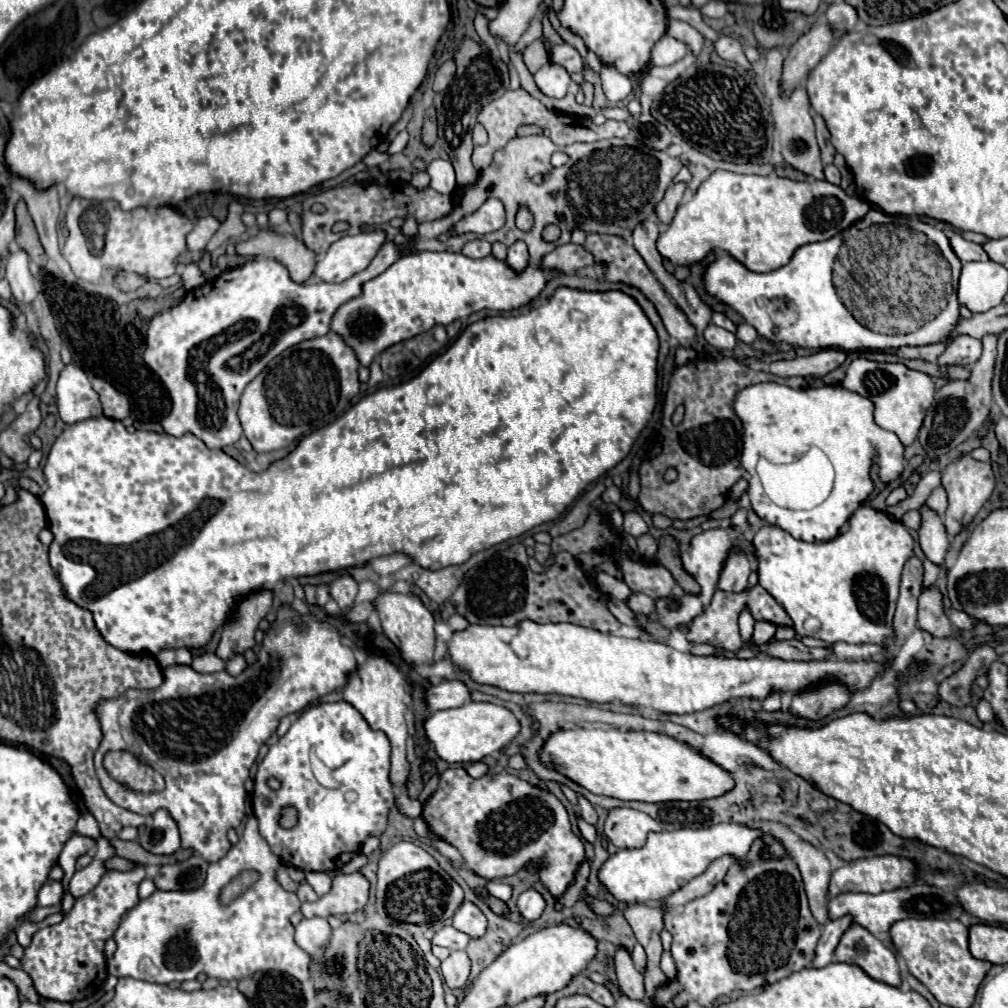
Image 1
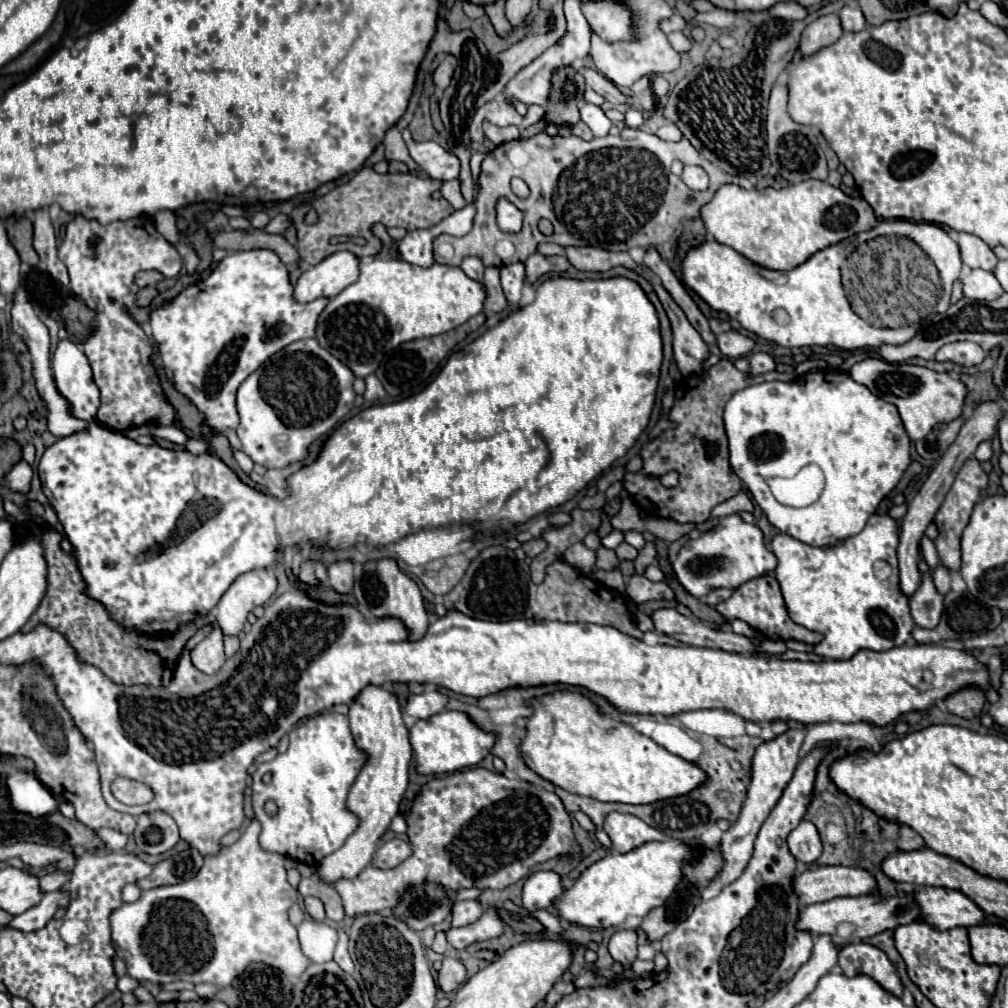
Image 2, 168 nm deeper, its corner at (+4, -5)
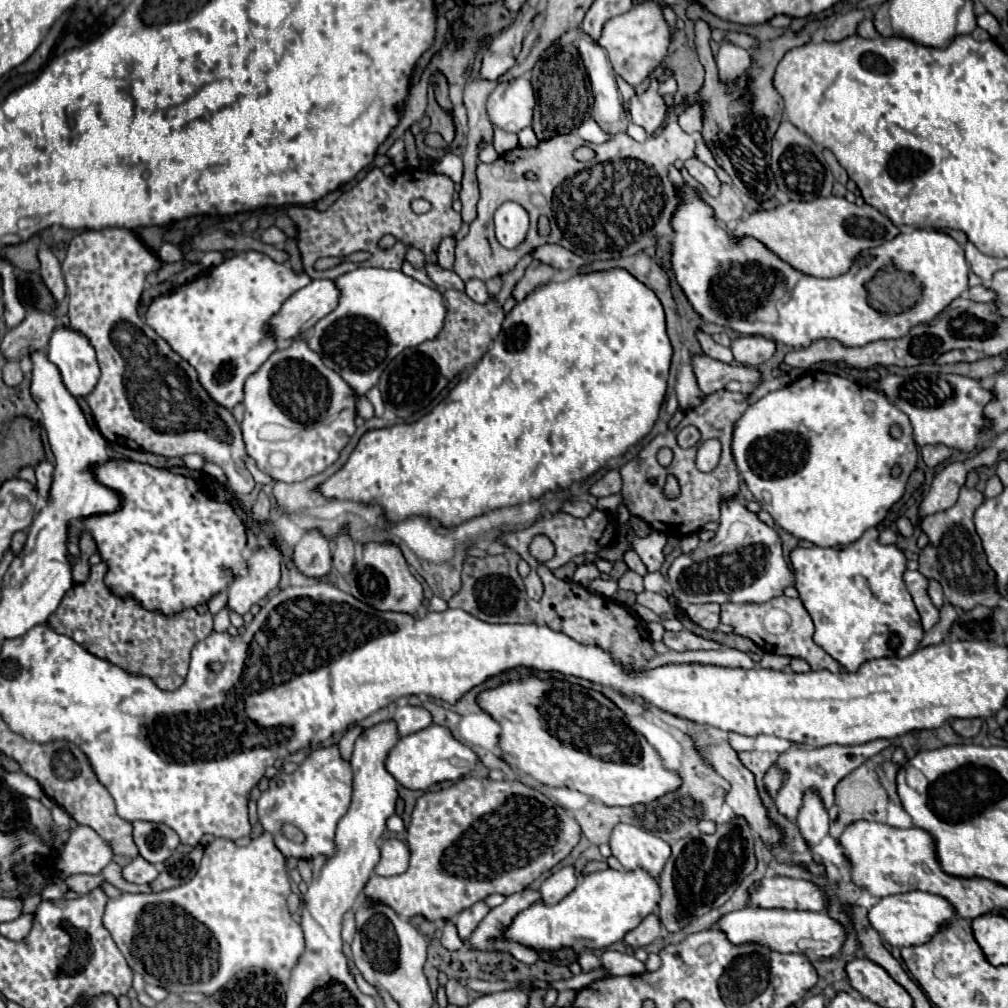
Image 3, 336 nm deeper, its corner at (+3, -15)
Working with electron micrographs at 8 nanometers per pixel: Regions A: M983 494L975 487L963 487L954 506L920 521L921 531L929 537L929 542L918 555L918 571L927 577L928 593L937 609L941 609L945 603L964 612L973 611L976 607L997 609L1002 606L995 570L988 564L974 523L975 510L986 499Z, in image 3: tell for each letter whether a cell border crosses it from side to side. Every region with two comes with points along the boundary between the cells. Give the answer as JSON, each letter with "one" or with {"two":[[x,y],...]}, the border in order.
{"A":{"two":[[928,579],[931,578],[937,582],[946,602]]}}

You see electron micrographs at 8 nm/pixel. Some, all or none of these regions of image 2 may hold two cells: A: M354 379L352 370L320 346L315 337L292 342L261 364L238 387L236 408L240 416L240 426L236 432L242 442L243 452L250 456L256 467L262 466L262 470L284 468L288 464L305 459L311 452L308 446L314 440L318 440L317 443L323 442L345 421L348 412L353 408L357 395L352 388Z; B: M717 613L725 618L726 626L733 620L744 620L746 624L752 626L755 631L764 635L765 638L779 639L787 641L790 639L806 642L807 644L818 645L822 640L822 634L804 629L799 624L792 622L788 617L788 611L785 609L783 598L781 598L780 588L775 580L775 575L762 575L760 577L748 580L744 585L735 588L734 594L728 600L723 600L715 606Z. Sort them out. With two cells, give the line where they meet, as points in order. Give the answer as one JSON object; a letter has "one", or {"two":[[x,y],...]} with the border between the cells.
{"A":"one","B":"one"}

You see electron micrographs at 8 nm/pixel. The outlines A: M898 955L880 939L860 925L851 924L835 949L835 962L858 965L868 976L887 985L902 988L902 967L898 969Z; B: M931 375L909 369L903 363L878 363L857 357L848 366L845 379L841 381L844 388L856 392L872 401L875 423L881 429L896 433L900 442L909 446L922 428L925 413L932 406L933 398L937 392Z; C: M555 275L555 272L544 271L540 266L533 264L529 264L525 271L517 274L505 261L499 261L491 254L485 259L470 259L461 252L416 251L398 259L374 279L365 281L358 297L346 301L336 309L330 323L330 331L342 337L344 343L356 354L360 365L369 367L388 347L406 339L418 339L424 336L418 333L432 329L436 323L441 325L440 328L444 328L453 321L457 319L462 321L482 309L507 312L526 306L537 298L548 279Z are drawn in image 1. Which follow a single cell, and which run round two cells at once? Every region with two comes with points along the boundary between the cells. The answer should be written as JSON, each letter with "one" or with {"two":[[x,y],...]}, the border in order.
{"A":"one","B":"one","C":"one"}

